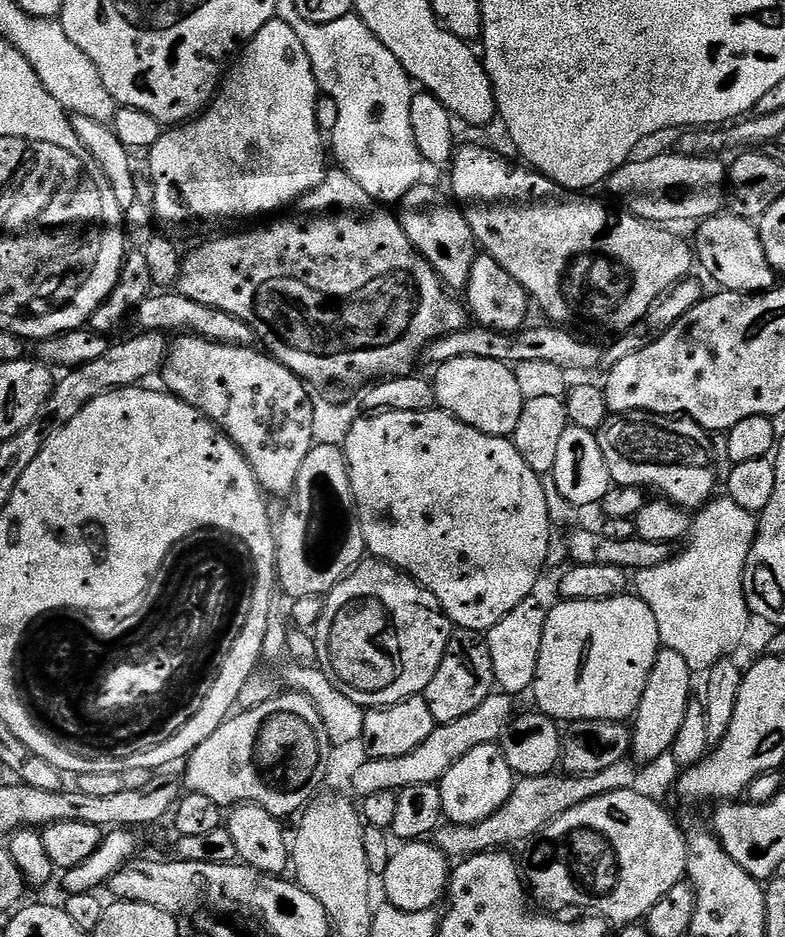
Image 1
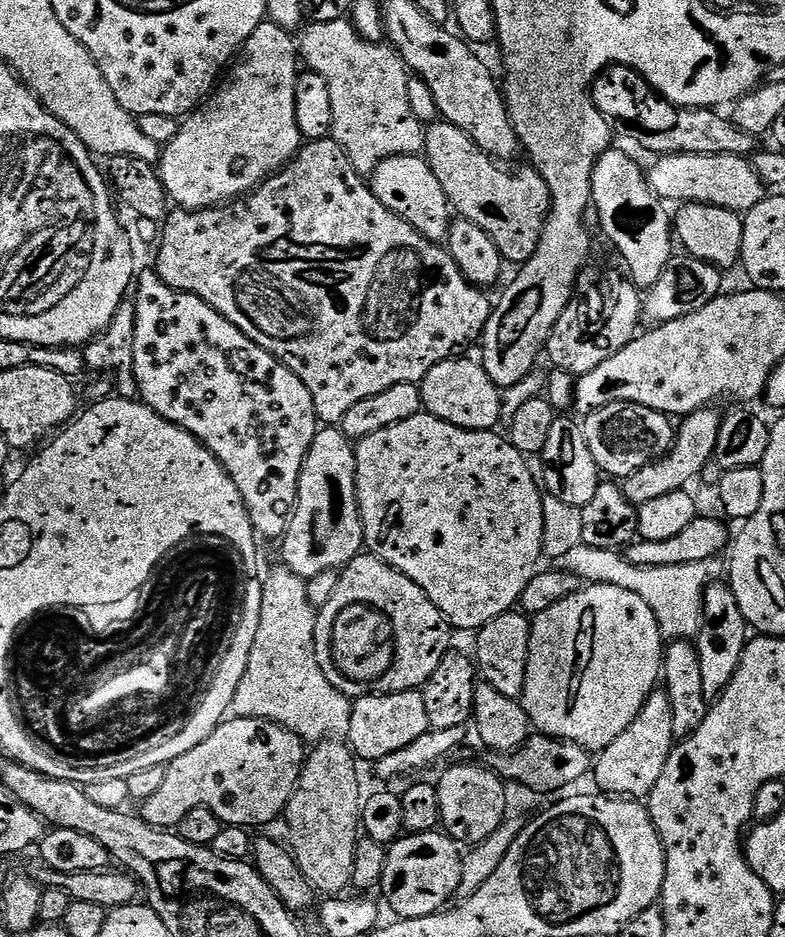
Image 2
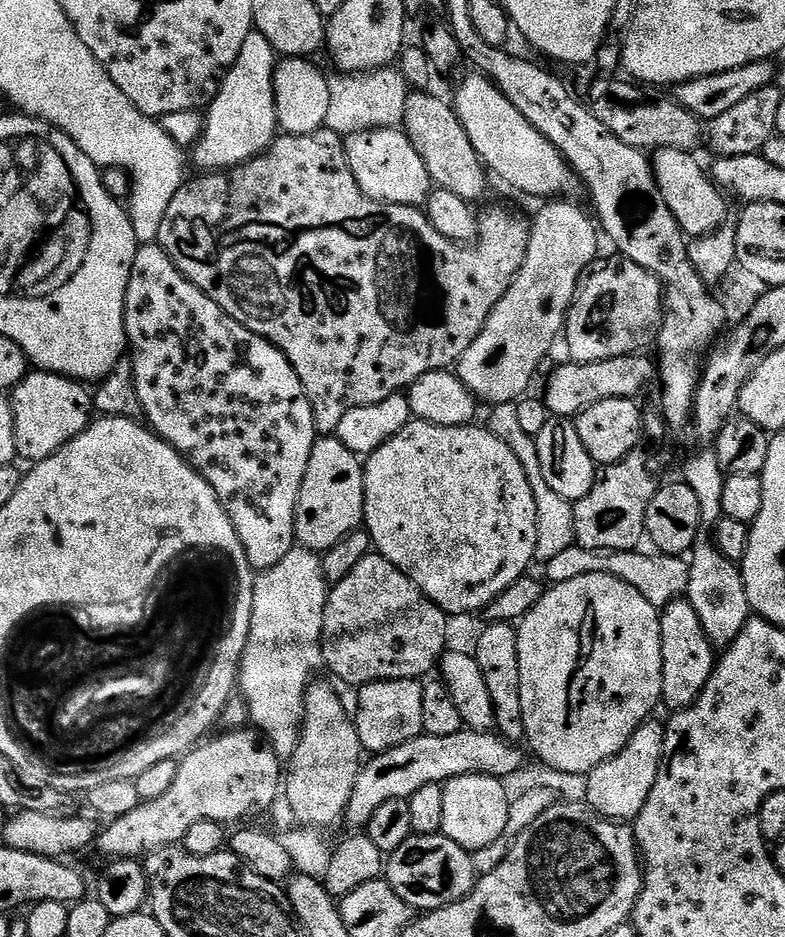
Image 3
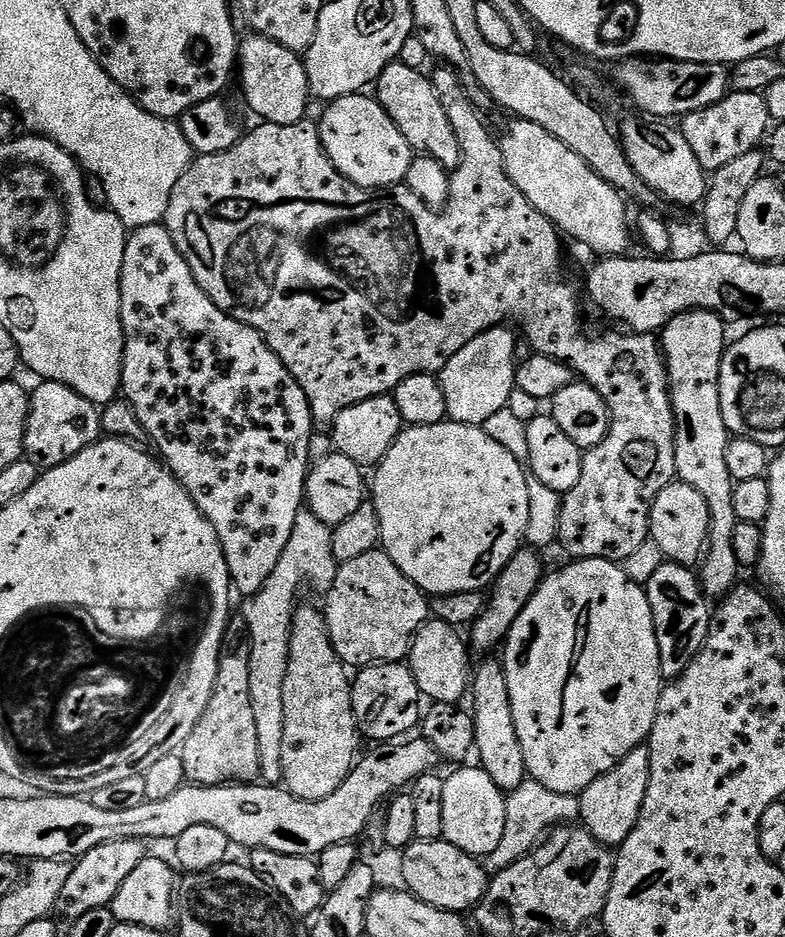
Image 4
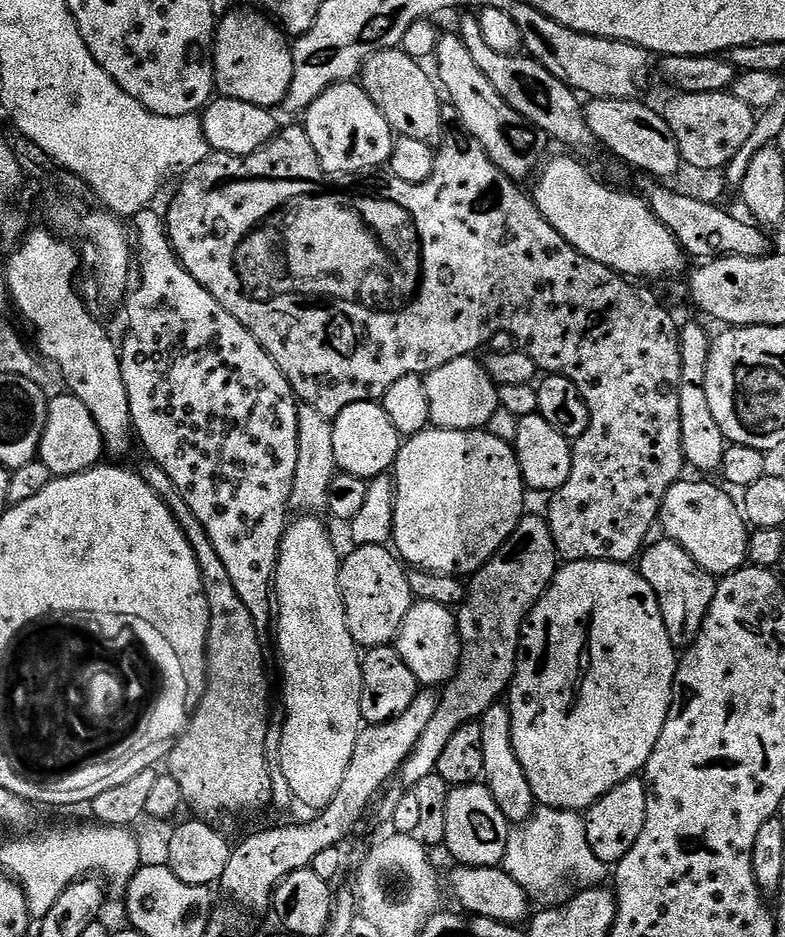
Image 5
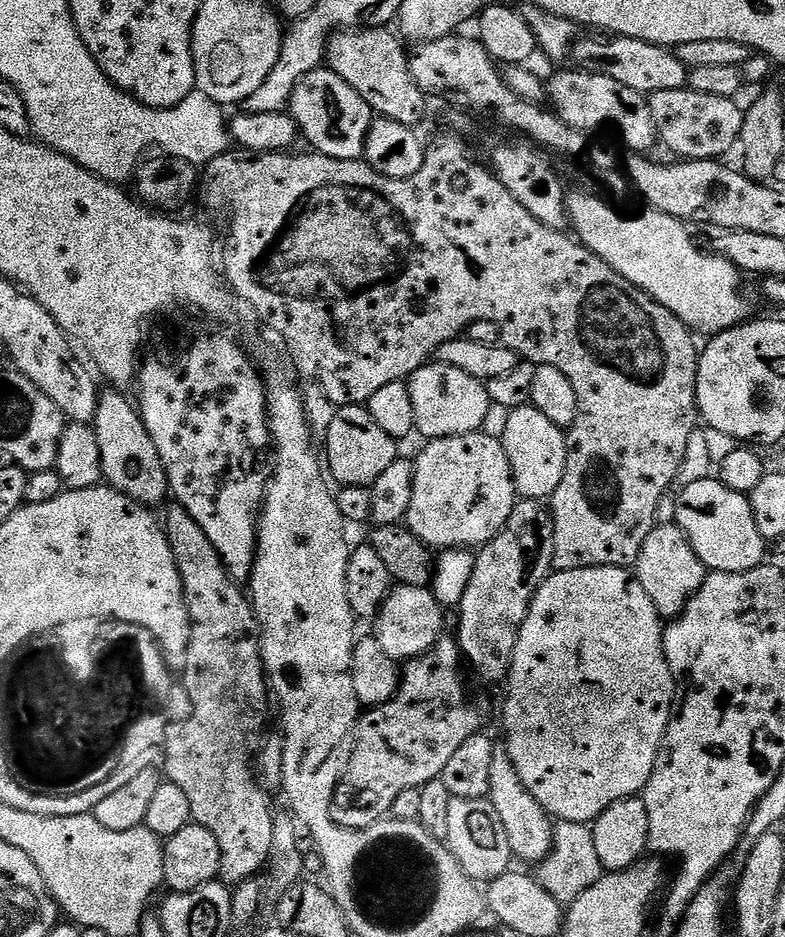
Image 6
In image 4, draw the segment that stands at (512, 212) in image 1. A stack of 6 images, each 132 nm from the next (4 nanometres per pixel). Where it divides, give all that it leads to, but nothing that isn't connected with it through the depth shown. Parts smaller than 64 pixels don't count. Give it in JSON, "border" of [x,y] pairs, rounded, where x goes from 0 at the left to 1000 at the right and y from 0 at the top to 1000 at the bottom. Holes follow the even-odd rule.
{"border":[[[512,67],[492,70],[476,91],[478,106],[497,122],[502,134],[512,139],[512,147],[525,158],[526,163],[553,169],[572,181],[586,176],[586,148],[573,134],[573,126],[568,126],[568,117],[563,117],[563,109],[558,109],[558,100],[553,100],[549,84],[536,74],[524,73]]]}

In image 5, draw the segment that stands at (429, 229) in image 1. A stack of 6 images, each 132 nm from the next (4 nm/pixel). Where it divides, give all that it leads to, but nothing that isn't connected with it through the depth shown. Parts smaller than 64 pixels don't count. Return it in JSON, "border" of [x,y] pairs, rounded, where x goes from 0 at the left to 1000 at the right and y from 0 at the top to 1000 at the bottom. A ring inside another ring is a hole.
{"border":[[[457,89],[427,90],[400,105],[392,118],[386,121],[385,136],[417,184],[469,186],[488,180],[484,178],[498,172],[502,142],[497,130],[492,130],[487,117],[476,113]]]}

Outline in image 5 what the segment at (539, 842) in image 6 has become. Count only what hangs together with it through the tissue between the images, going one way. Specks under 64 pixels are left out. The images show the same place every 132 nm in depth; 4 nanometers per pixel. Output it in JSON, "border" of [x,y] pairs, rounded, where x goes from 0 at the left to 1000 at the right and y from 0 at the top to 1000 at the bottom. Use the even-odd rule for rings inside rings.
{"border":[[[646,750],[623,752],[609,772],[614,779],[615,836],[624,843],[629,856],[634,856],[634,864],[639,864],[642,872],[654,880],[666,879],[678,870],[685,855],[675,843],[670,822],[665,822],[665,813],[660,813],[660,805],[652,795],[652,761],[647,759]]]}

